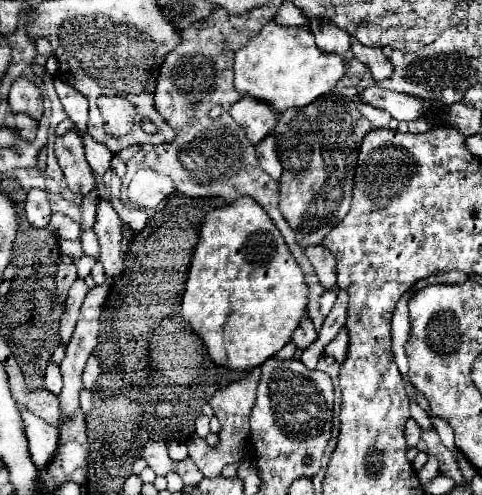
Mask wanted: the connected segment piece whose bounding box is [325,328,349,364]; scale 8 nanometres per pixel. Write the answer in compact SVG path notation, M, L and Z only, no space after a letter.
M347 328L339 330L339 334L335 336L335 340L331 340L327 346L325 346L325 352L331 354L339 364L347 358L347 348L349 348L349 332Z

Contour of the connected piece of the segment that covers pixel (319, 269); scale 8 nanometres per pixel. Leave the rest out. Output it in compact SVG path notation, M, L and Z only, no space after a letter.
M309 246L309 248L305 248L305 254L307 254L309 262L313 264L313 268L315 268L321 284L327 290L331 290L335 286L335 282L337 282L335 256L327 248L323 248L323 246Z

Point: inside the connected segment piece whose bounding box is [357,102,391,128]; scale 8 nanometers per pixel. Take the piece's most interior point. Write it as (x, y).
(379, 118)

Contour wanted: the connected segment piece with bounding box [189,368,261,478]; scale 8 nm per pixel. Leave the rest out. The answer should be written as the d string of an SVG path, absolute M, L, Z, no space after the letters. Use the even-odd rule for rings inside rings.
M255 368L247 378L233 382L227 388L217 390L215 396L211 398L211 408L221 424L219 446L207 448L207 450L189 450L189 458L199 466L201 472L205 472L207 478L219 476L223 466L227 466L231 462L239 462L243 458L243 446L249 438L249 414L251 414L251 408L255 404L255 392L257 392L259 378L261 378L261 368ZM239 448L241 448L241 454L239 454Z

